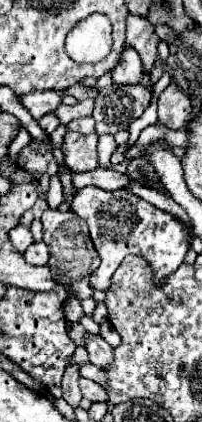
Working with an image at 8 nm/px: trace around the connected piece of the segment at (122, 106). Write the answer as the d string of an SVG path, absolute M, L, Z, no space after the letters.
M112 85L98 93L92 111L92 117L96 119L96 133L114 135L120 129L126 129L144 113L150 105L150 97L150 89L142 85Z

